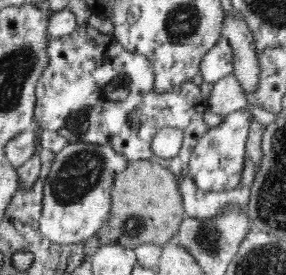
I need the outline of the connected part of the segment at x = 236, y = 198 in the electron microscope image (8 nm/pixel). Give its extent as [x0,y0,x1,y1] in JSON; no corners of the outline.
[179,175,249,219]

